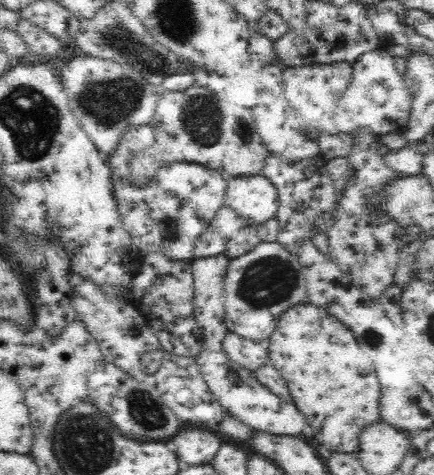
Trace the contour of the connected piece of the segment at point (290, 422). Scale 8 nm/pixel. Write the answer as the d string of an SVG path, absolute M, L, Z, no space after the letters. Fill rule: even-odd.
M212 342L208 349L200 351L196 361L215 399L230 415L236 417L244 425L274 436L298 434L300 437L300 434L304 434L304 430L308 428L306 418L300 414L298 408L294 408L292 402L286 404L280 396L272 394L256 379L253 371L238 366L217 342Z

